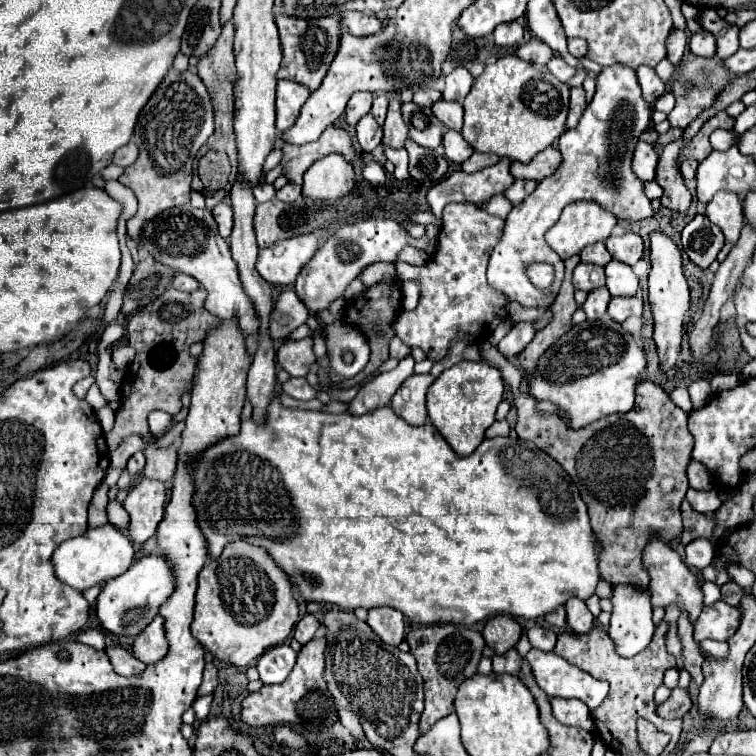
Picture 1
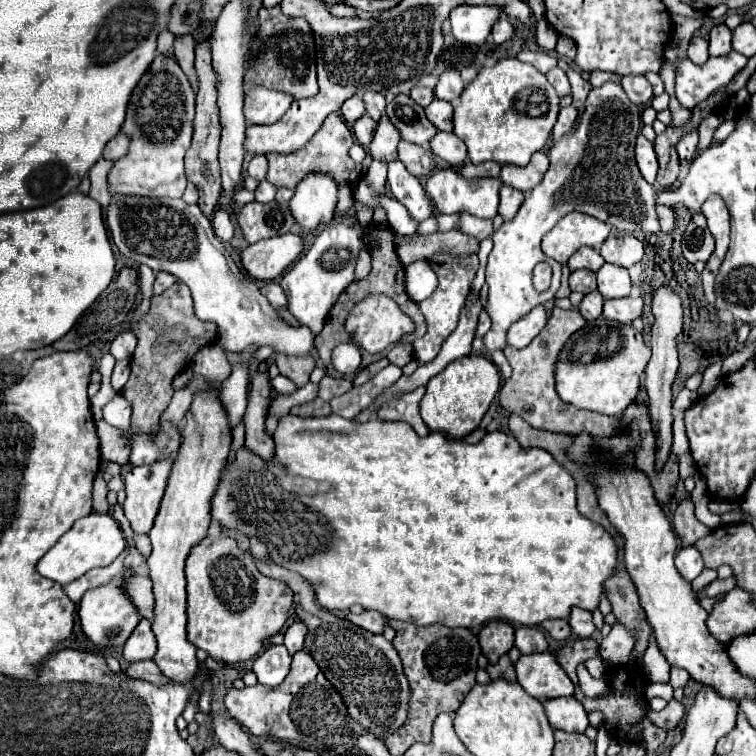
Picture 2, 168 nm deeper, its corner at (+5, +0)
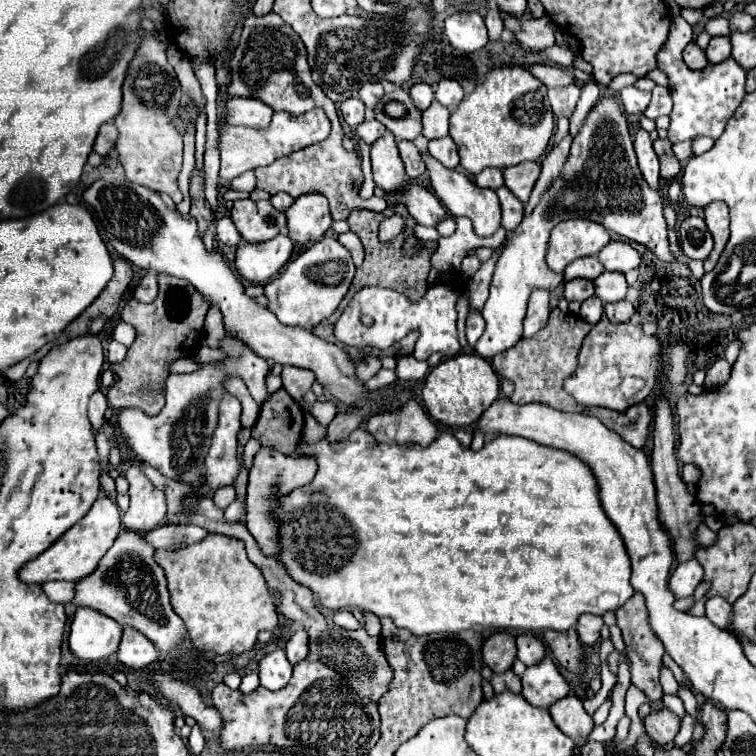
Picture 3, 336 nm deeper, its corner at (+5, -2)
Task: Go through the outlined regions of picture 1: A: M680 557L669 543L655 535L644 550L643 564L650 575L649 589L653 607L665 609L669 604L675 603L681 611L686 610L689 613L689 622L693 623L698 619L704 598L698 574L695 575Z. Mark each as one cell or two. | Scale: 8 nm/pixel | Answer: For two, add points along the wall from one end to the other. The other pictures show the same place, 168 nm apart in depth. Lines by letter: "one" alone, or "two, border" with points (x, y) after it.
A: one

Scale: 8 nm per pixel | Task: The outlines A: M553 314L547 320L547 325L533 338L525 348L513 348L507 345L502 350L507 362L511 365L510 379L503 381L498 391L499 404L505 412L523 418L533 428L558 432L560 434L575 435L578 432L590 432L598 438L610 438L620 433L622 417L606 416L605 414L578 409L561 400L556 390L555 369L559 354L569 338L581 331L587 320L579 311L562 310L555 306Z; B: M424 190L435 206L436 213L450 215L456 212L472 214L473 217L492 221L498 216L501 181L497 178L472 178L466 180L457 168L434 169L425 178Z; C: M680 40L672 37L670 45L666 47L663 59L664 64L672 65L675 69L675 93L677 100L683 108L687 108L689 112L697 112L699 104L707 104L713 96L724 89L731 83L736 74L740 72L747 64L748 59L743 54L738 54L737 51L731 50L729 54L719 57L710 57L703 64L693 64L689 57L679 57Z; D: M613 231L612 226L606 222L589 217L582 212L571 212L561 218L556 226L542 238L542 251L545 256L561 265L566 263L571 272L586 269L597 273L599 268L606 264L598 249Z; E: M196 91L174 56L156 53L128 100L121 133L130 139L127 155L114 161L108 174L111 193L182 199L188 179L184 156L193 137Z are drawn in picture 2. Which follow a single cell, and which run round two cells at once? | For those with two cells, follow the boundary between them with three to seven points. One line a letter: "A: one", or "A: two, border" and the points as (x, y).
A: one
B: one
C: one
D: two, border (597, 249), (581, 246), (568, 258), (566, 263)
E: one

